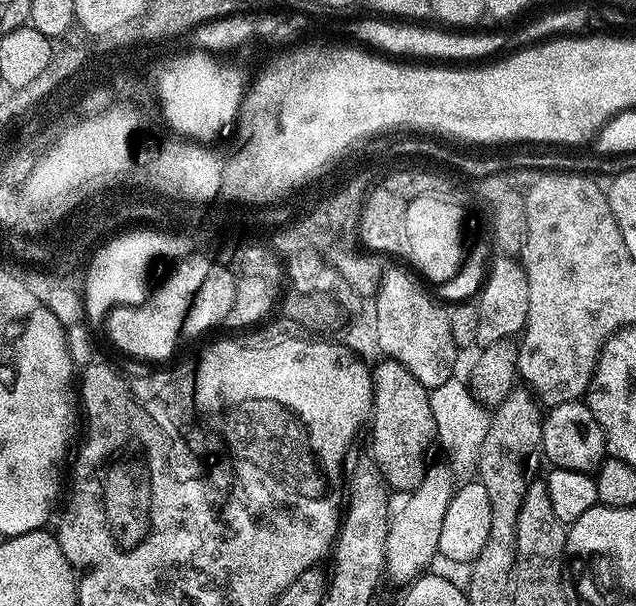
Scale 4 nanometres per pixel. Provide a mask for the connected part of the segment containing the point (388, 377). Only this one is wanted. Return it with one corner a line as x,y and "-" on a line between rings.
387,356
381,360
383,362
372,366
374,440
370,450
374,453
373,465
382,473
391,491
409,492
417,488
426,475
426,453
436,442
438,425
434,419
434,403
431,391
404,364

